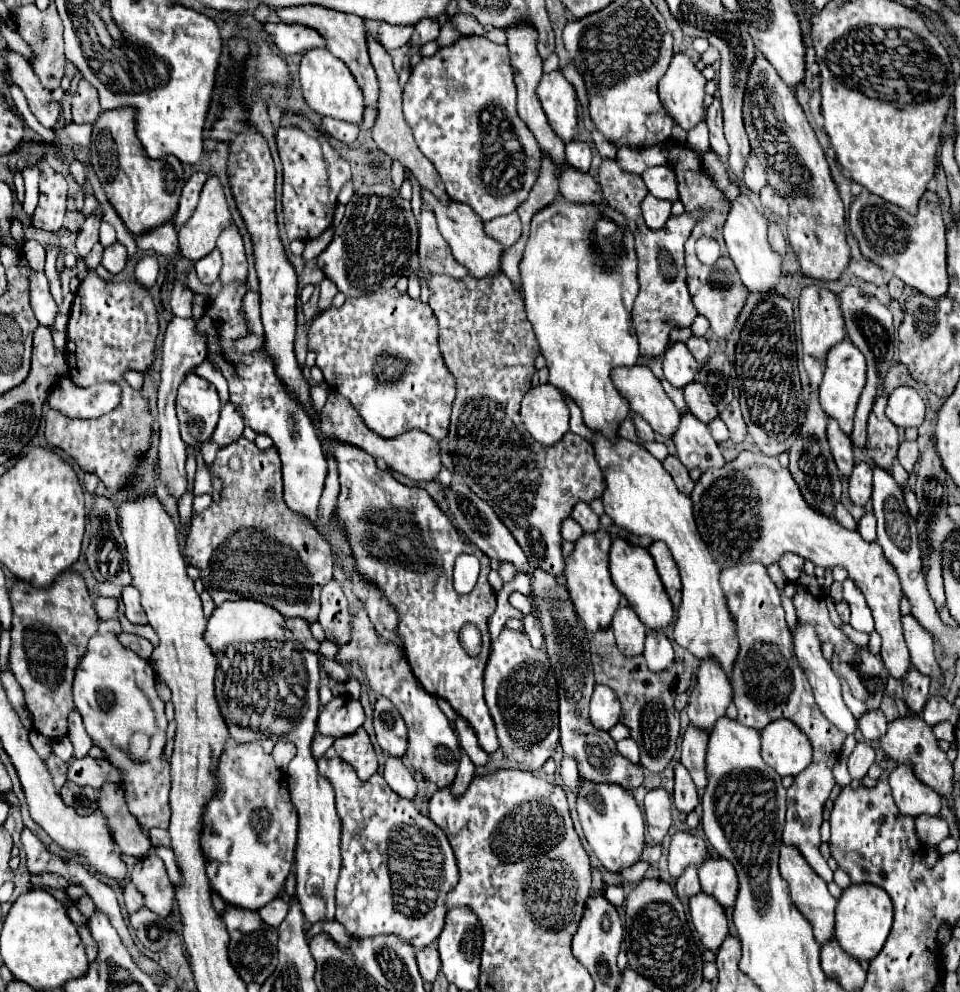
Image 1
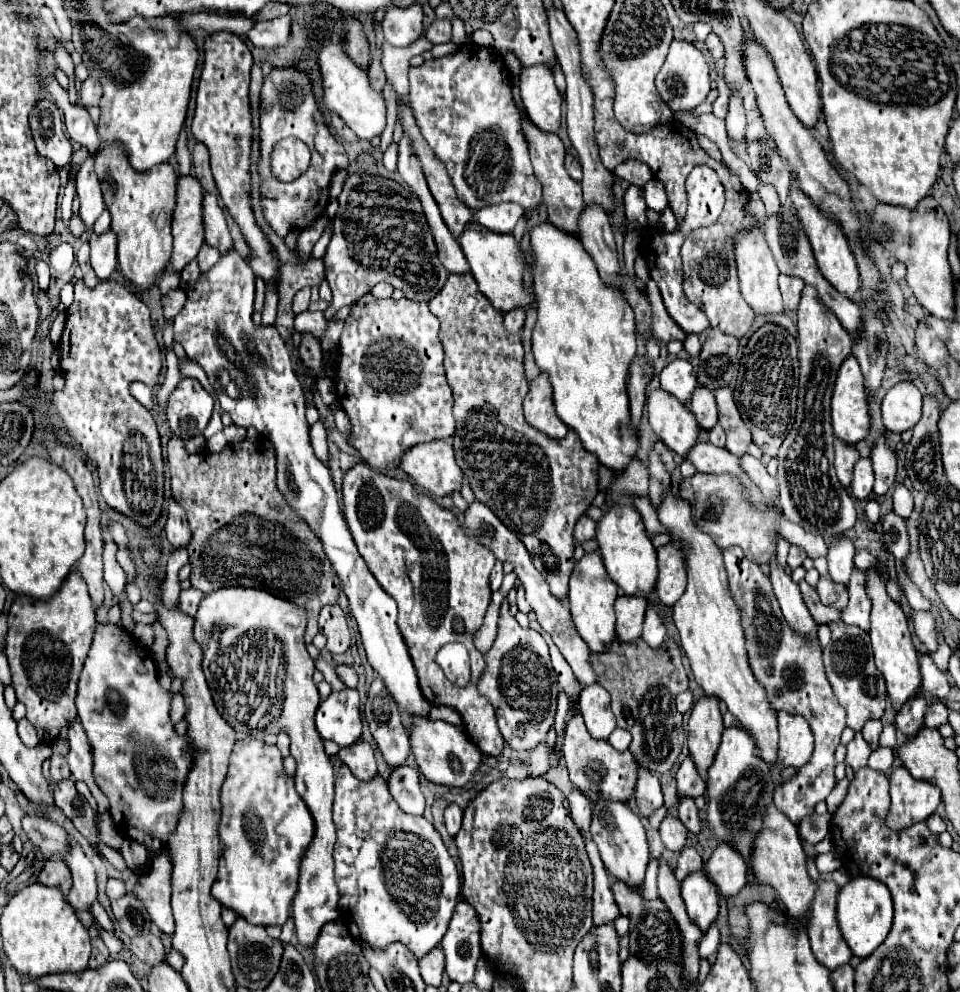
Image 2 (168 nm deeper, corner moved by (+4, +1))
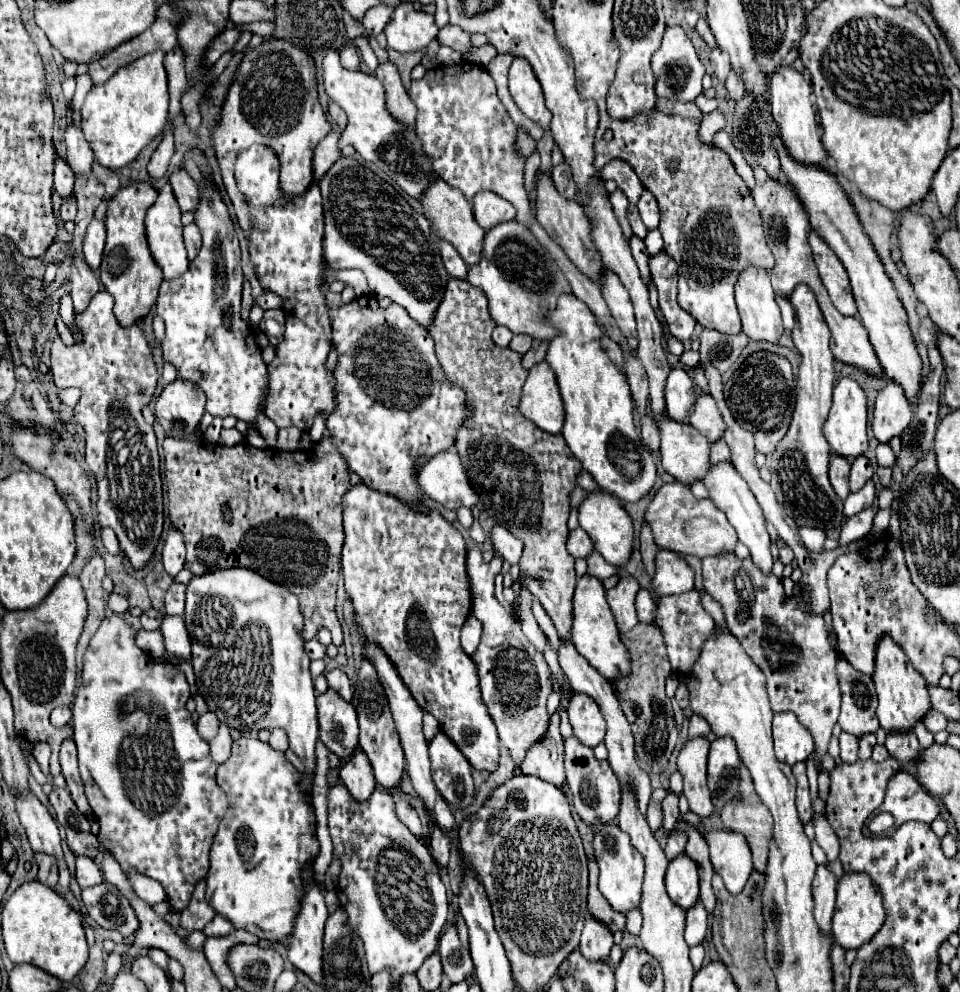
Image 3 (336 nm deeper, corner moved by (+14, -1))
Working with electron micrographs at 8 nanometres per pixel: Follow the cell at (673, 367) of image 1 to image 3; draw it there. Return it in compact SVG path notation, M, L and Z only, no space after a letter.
M676 366L670 370L670 374L666 378L664 398L666 398L668 416L672 416L678 422L684 420L696 400L694 398L694 380L684 368Z

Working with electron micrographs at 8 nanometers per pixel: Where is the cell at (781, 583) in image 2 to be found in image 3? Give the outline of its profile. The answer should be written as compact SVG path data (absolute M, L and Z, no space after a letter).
M720 462L720 464L710 464L708 468L708 476L704 476L702 484L706 486L710 500L716 504L716 508L720 508L726 518L730 520L730 524L734 526L738 538L742 544L748 546L750 554L752 554L752 562L764 572L764 574L772 574L772 554L770 554L770 536L766 530L766 520L762 514L762 508L758 506L754 494L750 492L748 484L742 480L742 476L736 472L736 468L728 462Z

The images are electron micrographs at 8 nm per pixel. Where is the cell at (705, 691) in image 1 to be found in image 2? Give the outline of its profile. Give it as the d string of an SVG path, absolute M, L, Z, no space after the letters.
M702 696L694 708L688 722L688 750L698 774L708 782L708 768L714 762L716 750L720 746L724 724L718 710L718 700Z

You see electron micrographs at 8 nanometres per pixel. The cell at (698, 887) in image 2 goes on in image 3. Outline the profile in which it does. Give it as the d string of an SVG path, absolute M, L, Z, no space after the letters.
M686 854L670 862L666 872L666 892L670 900L684 910L690 910L700 900L698 868Z

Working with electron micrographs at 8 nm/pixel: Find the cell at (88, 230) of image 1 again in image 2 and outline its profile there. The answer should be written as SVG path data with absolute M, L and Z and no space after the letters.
M88 156L80 168L78 168L78 178L76 178L76 192L80 200L80 218L92 230L94 222L104 210L104 200L102 200L102 190L100 190L100 180L94 172L94 156Z

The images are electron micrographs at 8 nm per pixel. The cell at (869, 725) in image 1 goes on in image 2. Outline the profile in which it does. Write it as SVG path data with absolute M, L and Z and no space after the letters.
M870 720L870 722L866 722L866 726L864 726L864 730L862 730L862 736L864 736L864 740L868 742L868 746L870 746L872 750L878 748L878 736L880 736L880 732L882 732L882 722L880 722L880 720Z

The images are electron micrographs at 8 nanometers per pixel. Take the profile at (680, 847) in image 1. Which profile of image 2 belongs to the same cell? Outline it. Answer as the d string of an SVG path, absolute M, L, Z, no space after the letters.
M666 816L660 826L658 826L658 832L662 836L662 842L668 850L682 850L686 846L686 836L688 836L688 830L686 826L676 818L676 816Z

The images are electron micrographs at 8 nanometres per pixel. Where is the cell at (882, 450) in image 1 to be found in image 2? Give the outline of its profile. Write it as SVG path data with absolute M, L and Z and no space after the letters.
M882 440L882 442L878 442L874 446L870 458L874 462L874 474L876 474L874 494L880 498L880 496L888 494L888 490L894 484L894 476L896 476L896 454Z

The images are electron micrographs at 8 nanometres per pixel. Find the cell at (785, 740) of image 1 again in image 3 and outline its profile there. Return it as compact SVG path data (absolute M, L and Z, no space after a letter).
M780 712L774 714L774 750L776 758L786 764L796 764L804 762L812 750L814 750L814 740L810 732L798 722L794 712Z

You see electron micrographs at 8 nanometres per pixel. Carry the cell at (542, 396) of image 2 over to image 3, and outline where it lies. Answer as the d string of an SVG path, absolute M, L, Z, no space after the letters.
M546 362L536 364L524 382L520 412L548 434L560 434L564 408L556 386L556 376Z

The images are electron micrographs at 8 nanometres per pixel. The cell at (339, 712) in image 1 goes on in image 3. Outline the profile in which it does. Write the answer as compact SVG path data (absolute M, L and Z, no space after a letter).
M328 688L316 698L320 740L338 758L348 760L358 744L356 710L336 690Z

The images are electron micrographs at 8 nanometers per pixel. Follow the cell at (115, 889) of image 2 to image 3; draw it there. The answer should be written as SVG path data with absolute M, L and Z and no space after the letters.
M76 856L76 878L80 888L92 888L104 882L100 868L94 864L94 860L86 856Z

